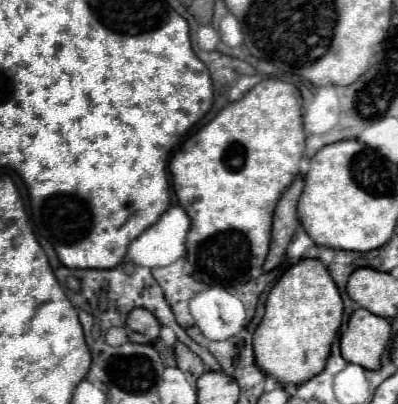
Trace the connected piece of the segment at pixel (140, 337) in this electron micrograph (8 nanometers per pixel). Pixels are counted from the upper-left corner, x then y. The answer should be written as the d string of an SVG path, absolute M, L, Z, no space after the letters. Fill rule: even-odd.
M132 309L126 321L126 331L128 339L134 343L154 343L160 323L148 309Z

